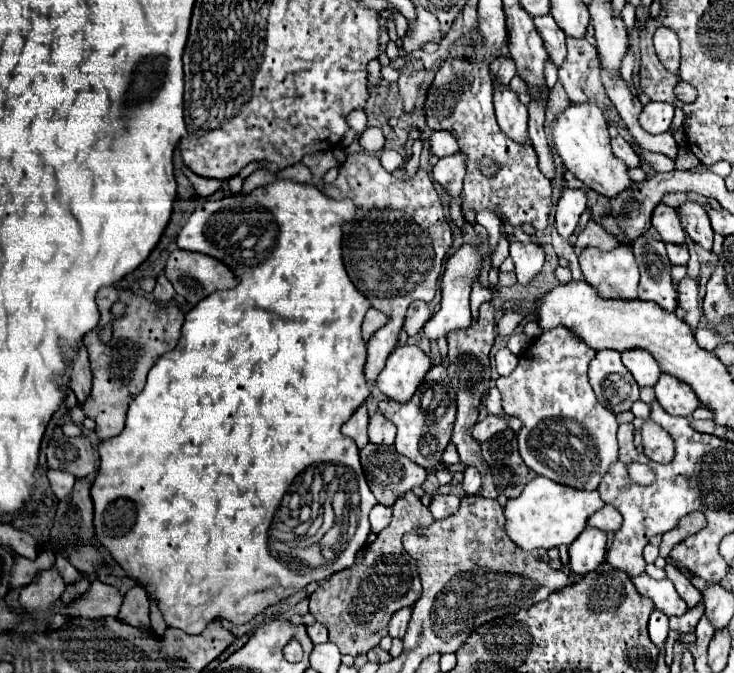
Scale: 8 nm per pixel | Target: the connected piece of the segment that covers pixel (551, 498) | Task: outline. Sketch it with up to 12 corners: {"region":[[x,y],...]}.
{"region":[[536,476],[504,506],[524,550],[570,546],[598,490]]}

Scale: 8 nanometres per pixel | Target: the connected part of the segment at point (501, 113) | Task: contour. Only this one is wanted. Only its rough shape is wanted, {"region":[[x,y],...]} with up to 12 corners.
{"region":[[508,86],[494,90],[500,130],[528,142],[528,108]]}

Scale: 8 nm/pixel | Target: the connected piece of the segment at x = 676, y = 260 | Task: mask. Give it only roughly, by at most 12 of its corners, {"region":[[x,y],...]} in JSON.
{"region":[[668,244],[672,266],[688,264],[688,250]]}

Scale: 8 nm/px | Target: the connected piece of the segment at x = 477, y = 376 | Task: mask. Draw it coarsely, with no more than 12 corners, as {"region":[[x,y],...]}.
{"region":[[490,302],[448,340],[448,376],[458,404],[452,442],[462,464],[480,470],[496,498],[490,468],[472,438],[490,386],[496,338]]}

